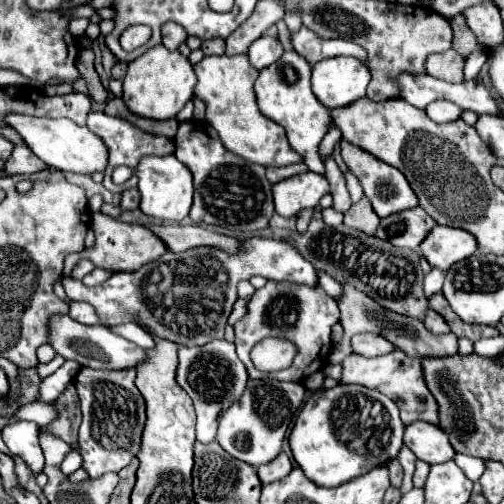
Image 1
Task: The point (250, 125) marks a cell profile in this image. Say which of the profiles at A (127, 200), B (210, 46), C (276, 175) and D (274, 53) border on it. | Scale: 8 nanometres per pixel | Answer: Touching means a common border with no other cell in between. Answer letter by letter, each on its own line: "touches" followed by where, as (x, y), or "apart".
A: apart
B: touches (214, 54)
C: touches (284, 165)
D: touches (251, 64)

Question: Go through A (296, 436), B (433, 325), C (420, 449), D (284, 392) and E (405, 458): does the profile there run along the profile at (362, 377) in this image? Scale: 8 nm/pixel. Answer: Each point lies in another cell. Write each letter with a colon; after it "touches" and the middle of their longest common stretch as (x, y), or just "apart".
A: touches (383, 394)
B: apart
C: touches (421, 420)
D: apart
E: apart

